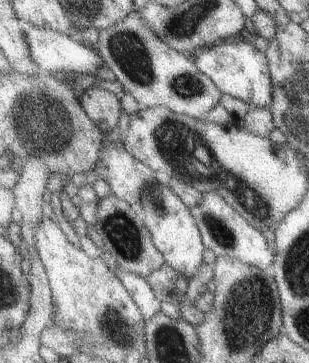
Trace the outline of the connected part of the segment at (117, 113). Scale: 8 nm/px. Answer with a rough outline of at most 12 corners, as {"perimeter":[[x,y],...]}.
{"perimeter":[[101,88],[87,89],[81,100],[107,134],[126,111],[123,100]]}

